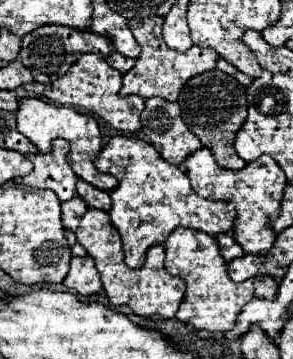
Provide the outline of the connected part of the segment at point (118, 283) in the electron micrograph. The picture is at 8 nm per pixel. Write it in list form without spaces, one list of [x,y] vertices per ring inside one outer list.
[[[89,209],[77,231],[77,241],[87,249],[87,253],[93,257],[95,267],[101,275],[103,289],[107,293],[107,299],[111,305],[127,305],[135,315],[141,317],[157,317],[157,319],[173,319],[181,301],[185,299],[185,281],[181,277],[173,277],[165,271],[165,249],[163,245],[155,245],[147,253],[147,261],[141,269],[127,269],[123,265],[123,249],[121,249],[121,237],[119,231],[109,221],[109,213],[99,209]]]

